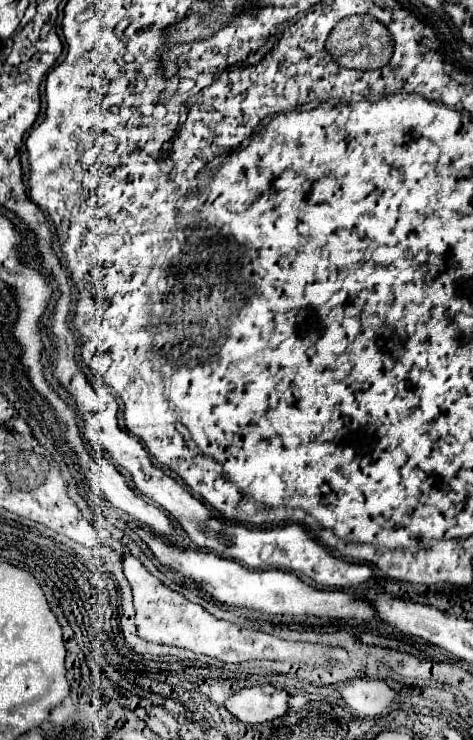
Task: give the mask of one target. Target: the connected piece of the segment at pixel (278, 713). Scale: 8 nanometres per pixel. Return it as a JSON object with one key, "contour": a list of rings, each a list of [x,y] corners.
{"contour":[[[271,684],[252,686],[235,692],[223,706],[245,724],[263,724],[283,718],[289,712],[289,694]]]}

